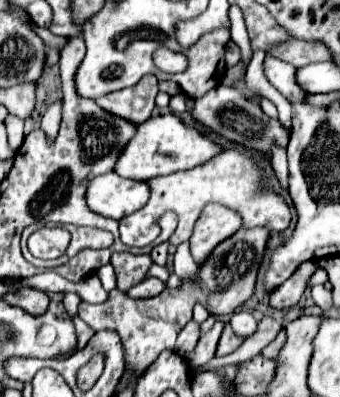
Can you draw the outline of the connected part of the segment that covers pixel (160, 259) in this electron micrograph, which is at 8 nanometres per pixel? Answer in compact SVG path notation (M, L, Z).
M168 242L154 246L154 250L150 252L150 256L152 256L152 260L154 260L156 264L160 264L160 266L166 266L166 262L168 262L168 246L170 246Z

